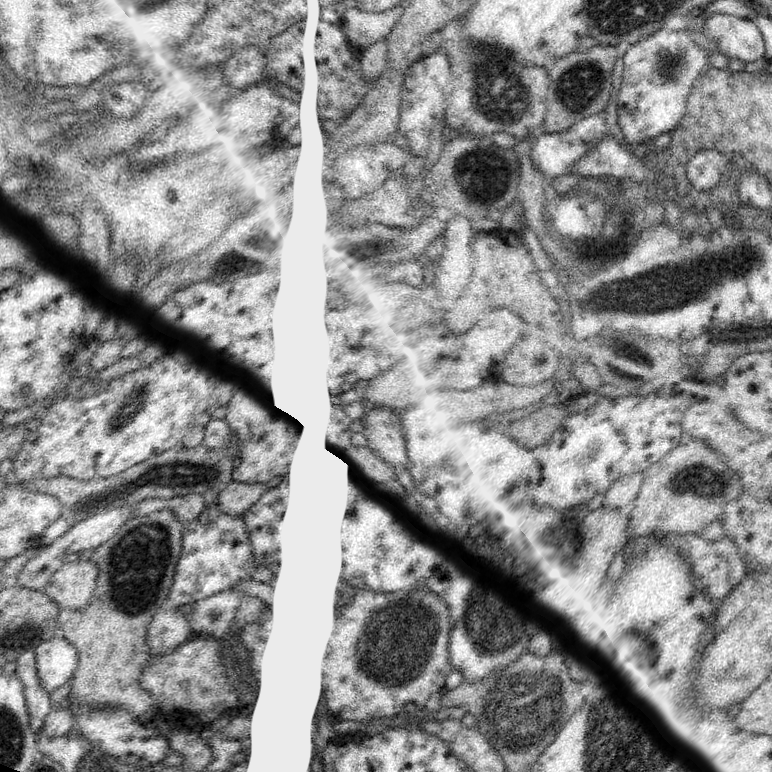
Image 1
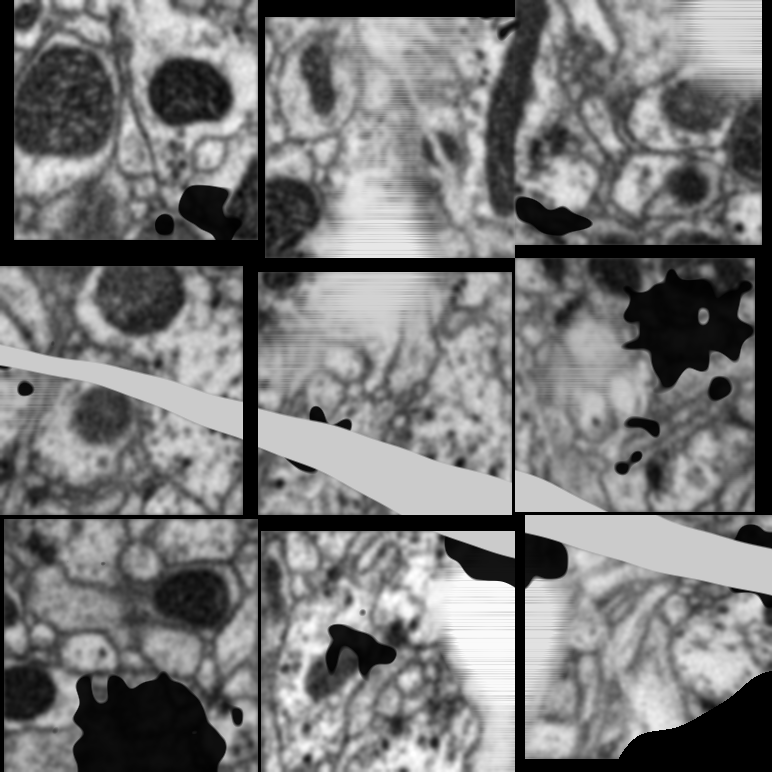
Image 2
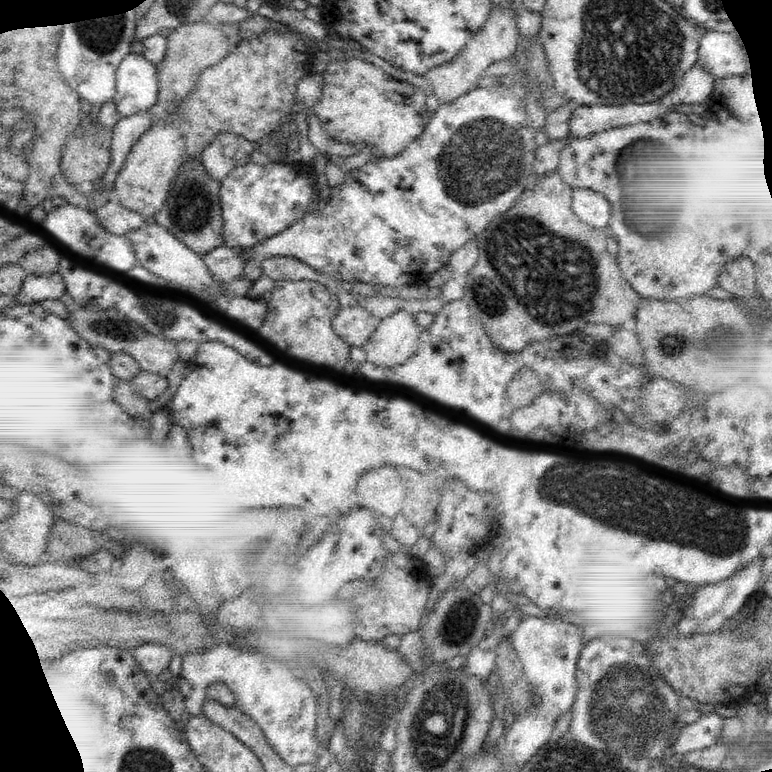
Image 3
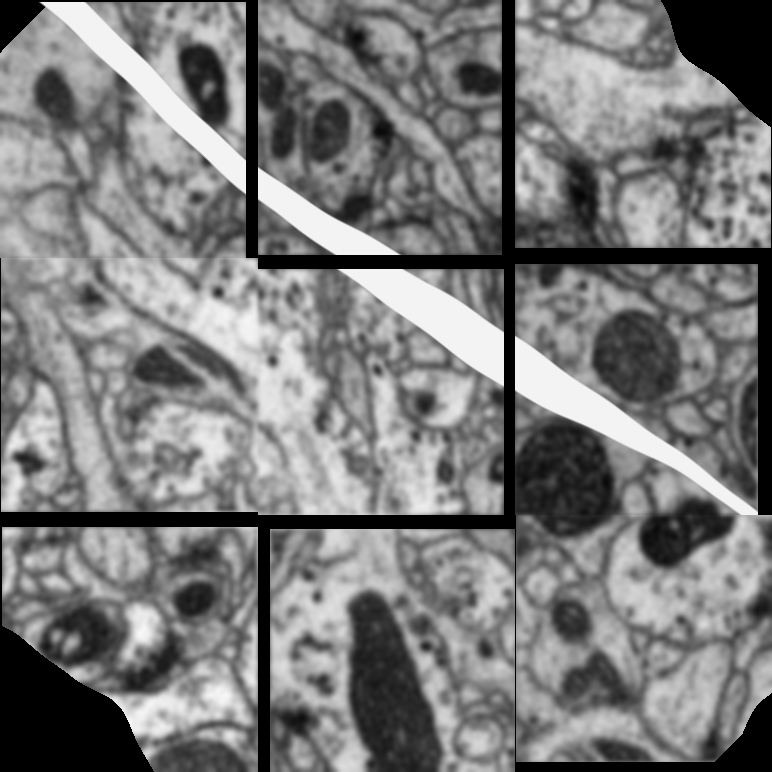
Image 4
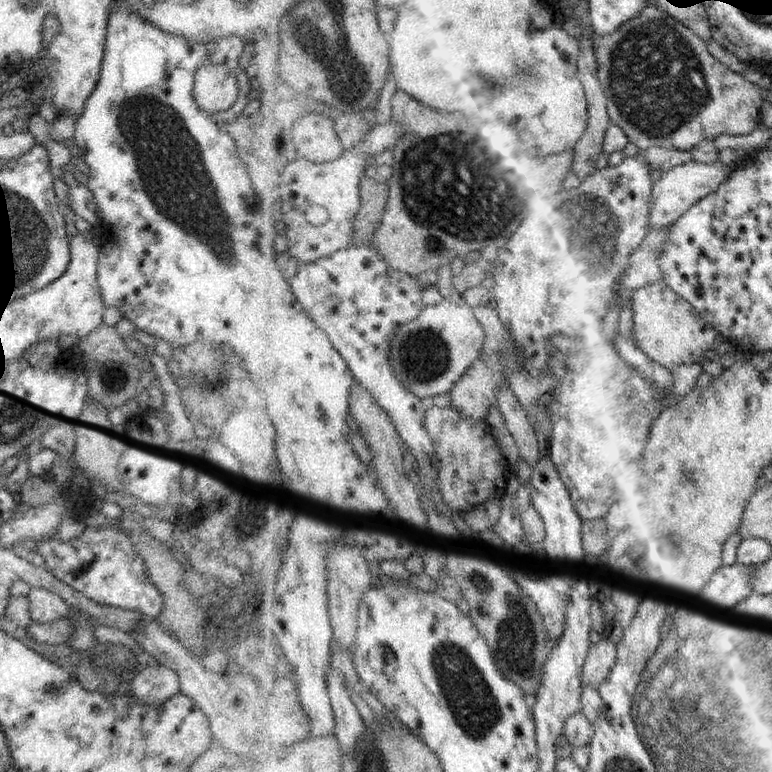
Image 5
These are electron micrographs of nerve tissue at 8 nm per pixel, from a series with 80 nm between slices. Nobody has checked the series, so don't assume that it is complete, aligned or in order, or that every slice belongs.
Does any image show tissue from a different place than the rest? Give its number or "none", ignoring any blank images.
none

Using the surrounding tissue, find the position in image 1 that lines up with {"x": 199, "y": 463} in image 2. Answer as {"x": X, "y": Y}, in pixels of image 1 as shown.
{"x": 358, "y": 526}

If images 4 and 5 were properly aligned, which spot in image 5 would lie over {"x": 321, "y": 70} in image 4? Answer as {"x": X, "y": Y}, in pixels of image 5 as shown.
{"x": 560, "y": 612}

